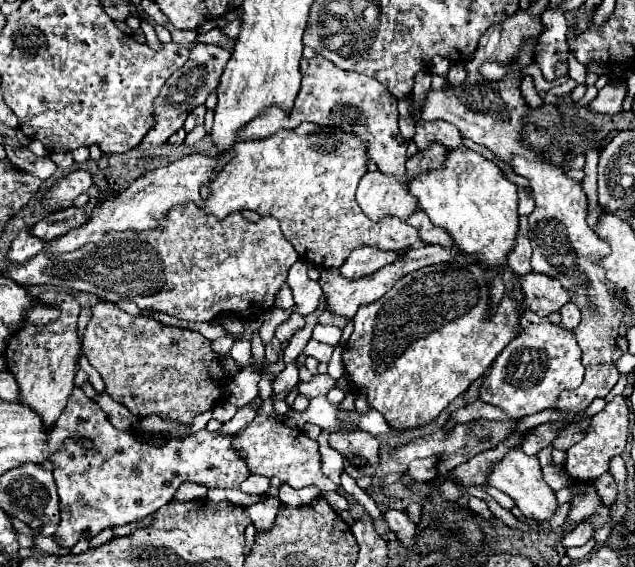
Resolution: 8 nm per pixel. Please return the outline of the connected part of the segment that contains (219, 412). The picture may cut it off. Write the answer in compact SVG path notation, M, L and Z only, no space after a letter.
M227 401L218 403L213 409L212 418L226 423L229 420L231 420L231 418L233 418L237 410L238 409L235 408L235 406L233 406L231 403Z

